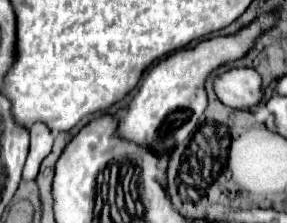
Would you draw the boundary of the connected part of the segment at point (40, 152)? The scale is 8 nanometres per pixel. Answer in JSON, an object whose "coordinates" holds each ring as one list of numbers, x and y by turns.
{"coordinates":[[34,123,30,127,30,153,24,165,24,173,22,173,24,179,36,179,40,163,52,151,52,143,54,143,54,133,48,131,44,123]]}

